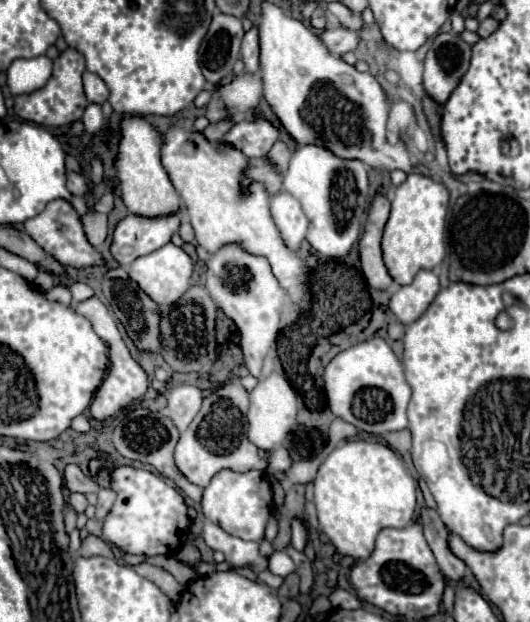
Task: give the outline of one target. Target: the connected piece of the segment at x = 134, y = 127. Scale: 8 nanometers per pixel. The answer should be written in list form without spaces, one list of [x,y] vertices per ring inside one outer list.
[[[142,117],[124,119],[120,127],[122,127],[122,141],[120,141],[120,149],[118,149],[116,169],[118,169],[122,199],[126,203],[128,213],[160,217],[160,215],[172,215],[172,213],[180,211],[180,205],[182,205],[180,197],[174,189],[174,185],[170,183],[166,169],[160,163],[158,131]]]

